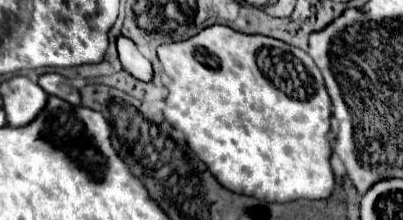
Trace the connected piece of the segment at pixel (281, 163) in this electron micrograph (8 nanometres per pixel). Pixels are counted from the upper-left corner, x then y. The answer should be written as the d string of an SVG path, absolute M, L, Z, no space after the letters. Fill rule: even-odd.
M212 25L212 27L204 29L204 31L200 31L196 37L188 39L188 41L160 45L158 47L158 59L162 63L164 73L170 77L168 97L164 101L166 103L166 107L164 107L166 119L170 121L170 125L174 129L178 129L178 131L182 131L186 135L186 141L188 141L190 149L194 153L198 153L198 157L208 165L210 173L214 173L214 177L226 189L236 191L236 193L244 193L244 195L252 195L252 197L262 199L262 201L278 201L278 203L286 203L286 201L294 201L294 199L328 199L332 195L332 191L334 191L334 173L330 169L332 149L330 149L330 141L328 141L328 133L330 133L330 97L326 93L324 79L322 79L316 63L312 61L312 57L306 51L302 51L298 47L292 47L288 43L280 43L276 39L264 37L264 35L244 35L244 33L238 33L238 31L234 31L230 27L224 27L224 25ZM194 55L202 55L202 63Z

